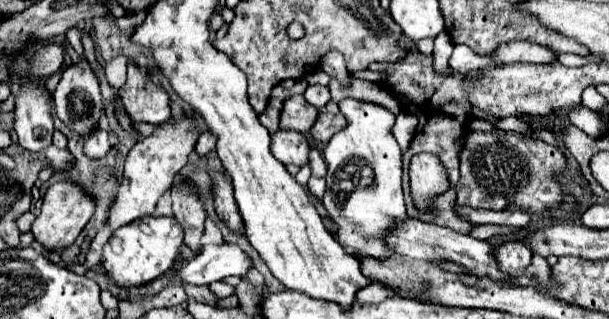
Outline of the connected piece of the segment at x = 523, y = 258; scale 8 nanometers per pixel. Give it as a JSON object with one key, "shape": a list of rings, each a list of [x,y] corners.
{"shape":[[[508,240],[498,248],[496,258],[498,258],[498,268],[502,268],[506,276],[518,276],[518,272],[522,272],[522,268],[530,264],[532,254],[526,246],[518,244],[516,240]]]}

